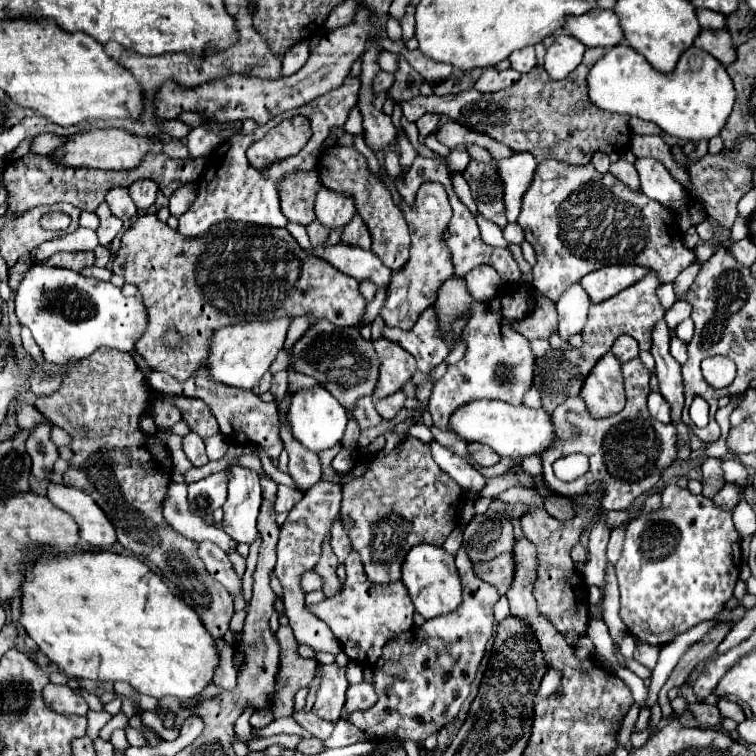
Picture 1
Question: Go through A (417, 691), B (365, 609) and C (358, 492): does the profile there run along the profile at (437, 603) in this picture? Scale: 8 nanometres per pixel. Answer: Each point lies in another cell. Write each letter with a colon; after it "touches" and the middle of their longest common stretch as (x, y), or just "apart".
A: touches (462, 592)
B: touches (408, 593)
C: touches (411, 549)

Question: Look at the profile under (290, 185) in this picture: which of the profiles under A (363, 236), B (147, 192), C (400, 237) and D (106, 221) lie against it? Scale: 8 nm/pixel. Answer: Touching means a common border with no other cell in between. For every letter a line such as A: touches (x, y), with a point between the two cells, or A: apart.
A: apart
B: apart
C: touches (319, 178)
D: apart

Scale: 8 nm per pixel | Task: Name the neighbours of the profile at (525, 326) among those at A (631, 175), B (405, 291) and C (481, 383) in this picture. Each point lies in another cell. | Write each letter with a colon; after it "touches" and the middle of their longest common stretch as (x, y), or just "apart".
A: apart
B: apart
C: touches (521, 320)

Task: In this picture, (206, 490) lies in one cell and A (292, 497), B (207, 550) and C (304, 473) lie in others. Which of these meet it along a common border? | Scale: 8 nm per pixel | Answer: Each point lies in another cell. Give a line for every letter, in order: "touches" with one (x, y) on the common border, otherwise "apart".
A: apart
B: apart
C: apart

